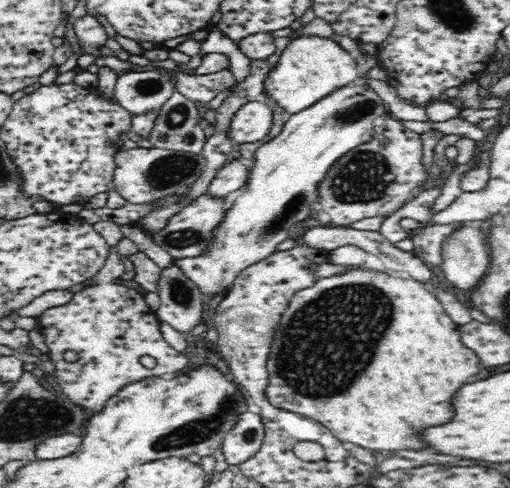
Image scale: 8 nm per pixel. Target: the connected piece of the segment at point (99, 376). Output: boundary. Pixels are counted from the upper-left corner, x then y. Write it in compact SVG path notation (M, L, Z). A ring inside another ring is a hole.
M109 246L105 265L97 273L81 282L83 287L72 293L68 303L45 309L35 317L36 328L34 330L45 339L45 345L50 350L50 361L57 368L53 376L55 376L61 389L63 389L63 393L67 395L69 400L77 406L81 406L88 413L101 412L111 397L114 397L117 392L133 382L153 377L172 376L188 365L184 353L175 351L163 339L159 330L160 320L156 316L156 312L145 303L144 295L141 292L115 284L117 278L125 275L125 264L121 260L122 257L116 246ZM68 351L77 353L79 355L78 361L75 361L75 363L67 362L65 353ZM145 356L154 357L157 360L156 368L146 369L141 364L141 357Z

